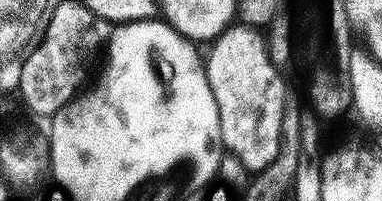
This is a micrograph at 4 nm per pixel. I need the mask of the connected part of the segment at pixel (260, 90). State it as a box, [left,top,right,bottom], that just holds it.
[204,23,286,171]

